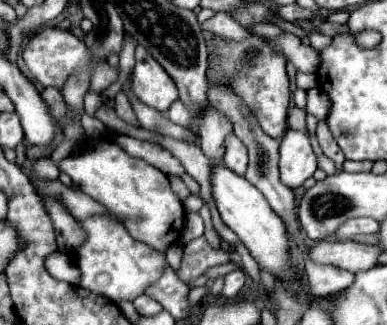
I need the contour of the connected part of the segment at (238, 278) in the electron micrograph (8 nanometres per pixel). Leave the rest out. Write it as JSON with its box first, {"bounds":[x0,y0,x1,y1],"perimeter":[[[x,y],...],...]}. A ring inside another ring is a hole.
{"bounds":[222,269,246,297],"perimeter":[[[236,269],[236,271],[228,273],[228,275],[224,277],[224,289],[222,289],[222,295],[224,295],[224,297],[234,297],[234,295],[242,289],[244,281],[246,281],[246,273],[244,273],[242,269]]]}

